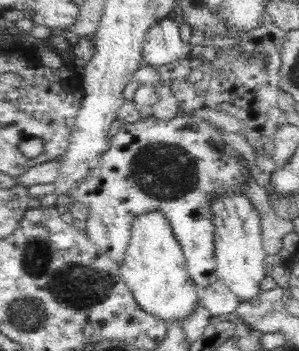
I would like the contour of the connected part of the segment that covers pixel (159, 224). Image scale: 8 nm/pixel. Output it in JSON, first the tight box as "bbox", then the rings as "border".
{"bbox":[120,211,200,323],"border":[[[159,211],[139,216],[130,227],[131,241],[120,275],[144,312],[168,323],[183,322],[199,305],[200,288],[192,281],[182,247],[166,216]]]}

